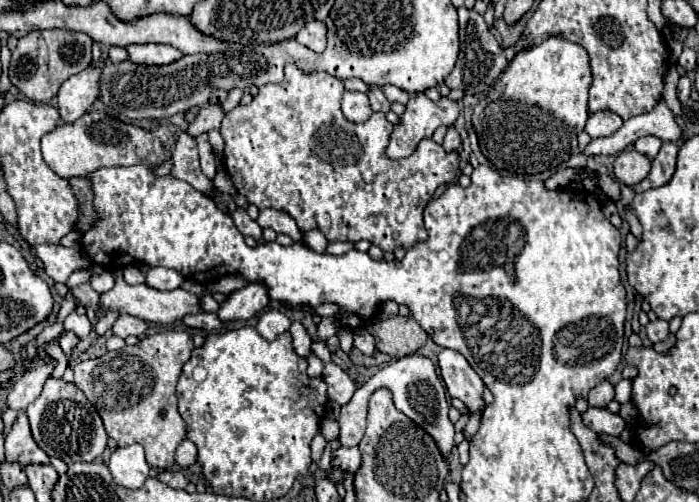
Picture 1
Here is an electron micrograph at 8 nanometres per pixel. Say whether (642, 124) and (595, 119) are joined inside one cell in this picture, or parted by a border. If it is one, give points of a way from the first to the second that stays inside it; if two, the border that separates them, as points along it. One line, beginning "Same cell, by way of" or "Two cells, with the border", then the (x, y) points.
Two cells, with the border (592, 139), (598, 139), (599, 137), (610, 137), (611, 135), (613, 135), (613, 133), (615, 133), (615, 131), (618, 131), (623, 126), (624, 120)

